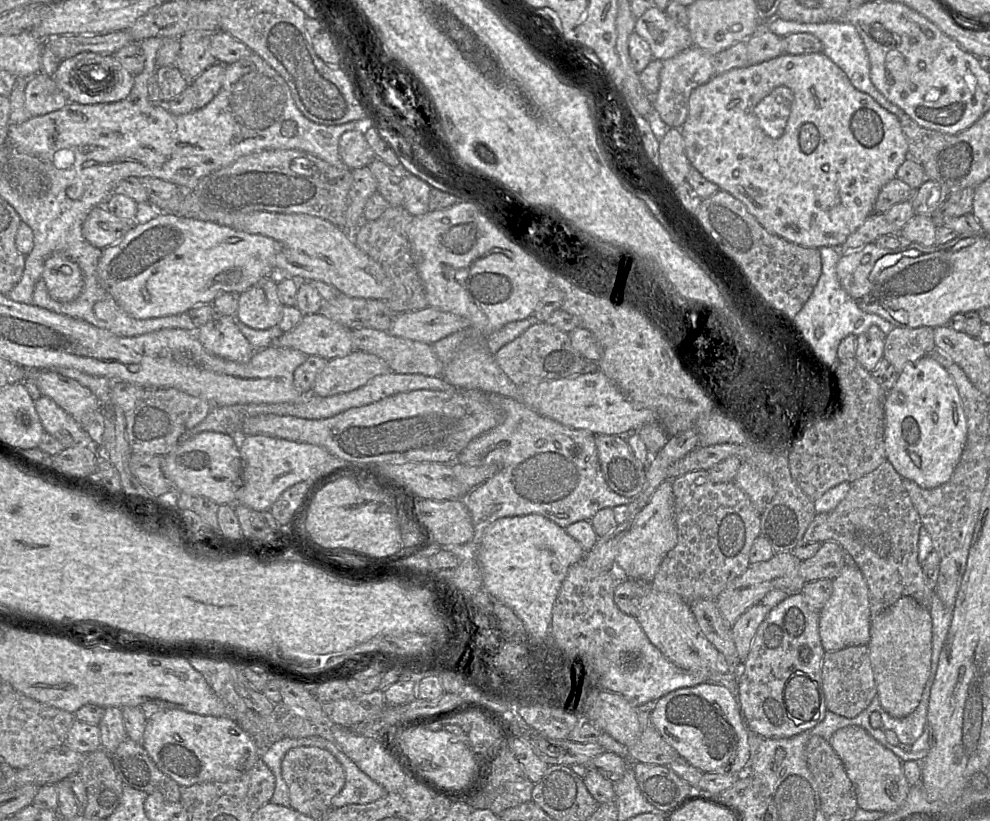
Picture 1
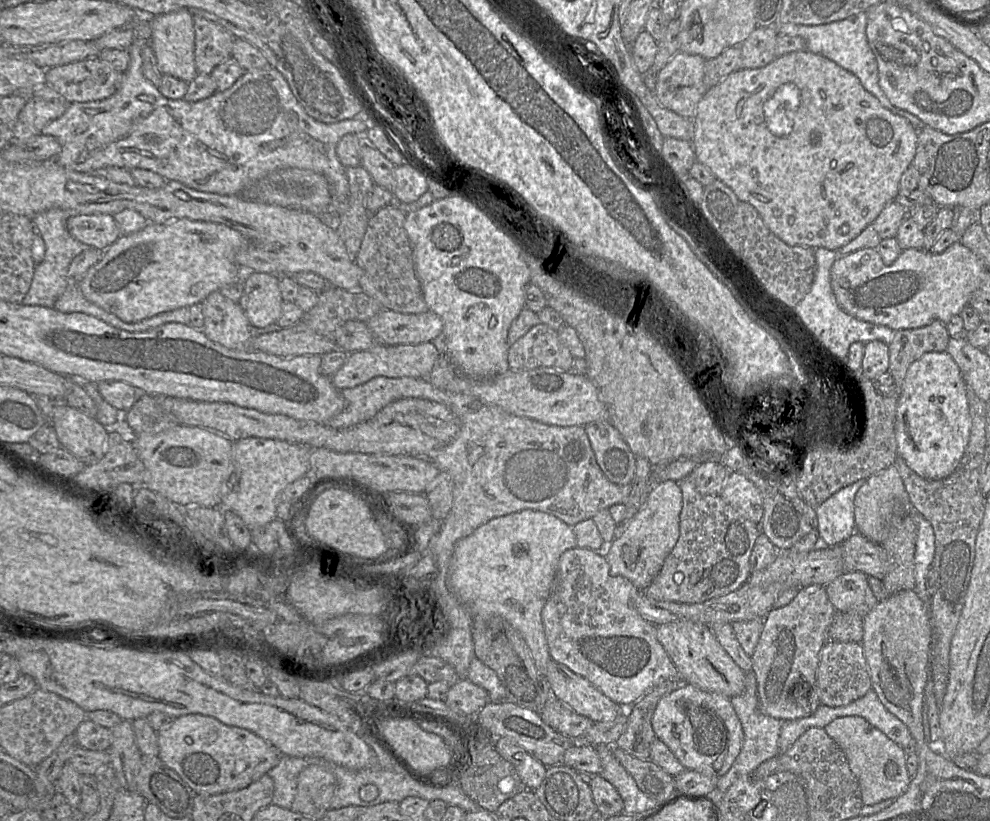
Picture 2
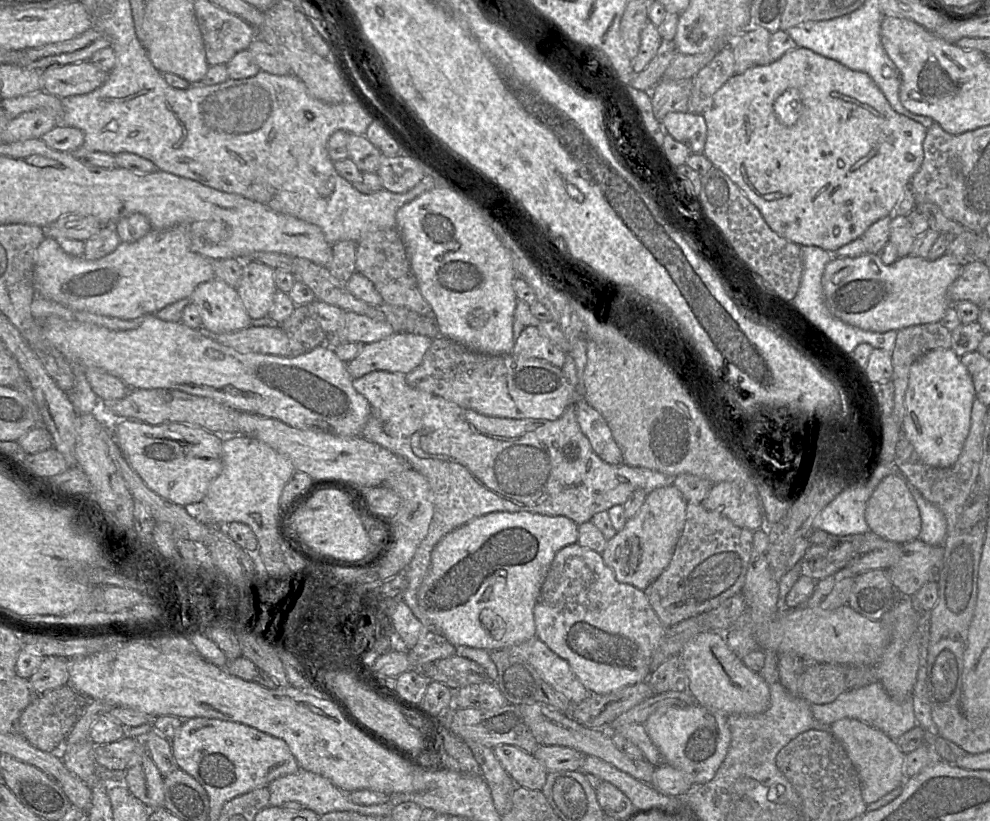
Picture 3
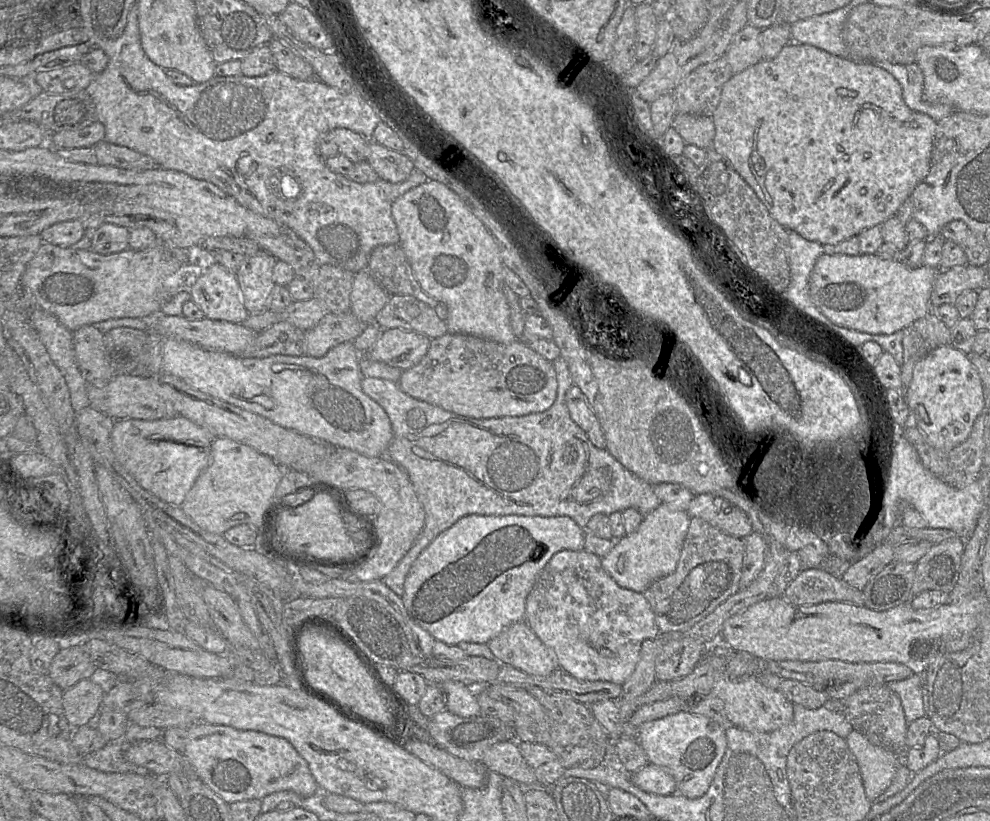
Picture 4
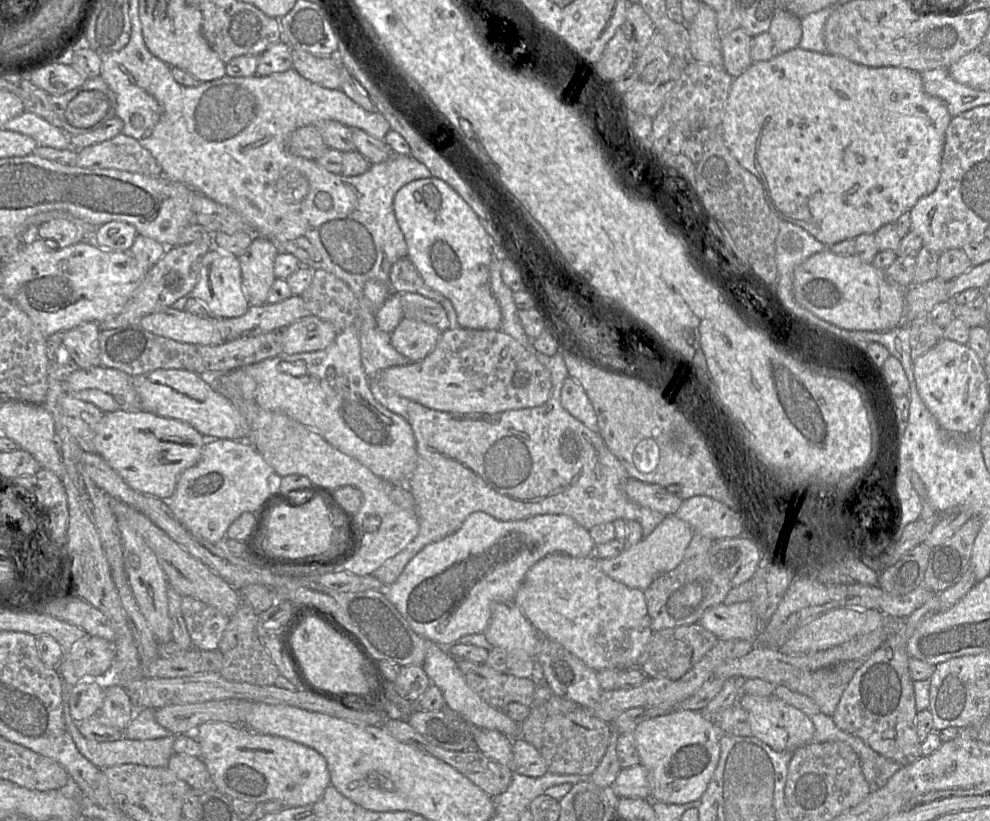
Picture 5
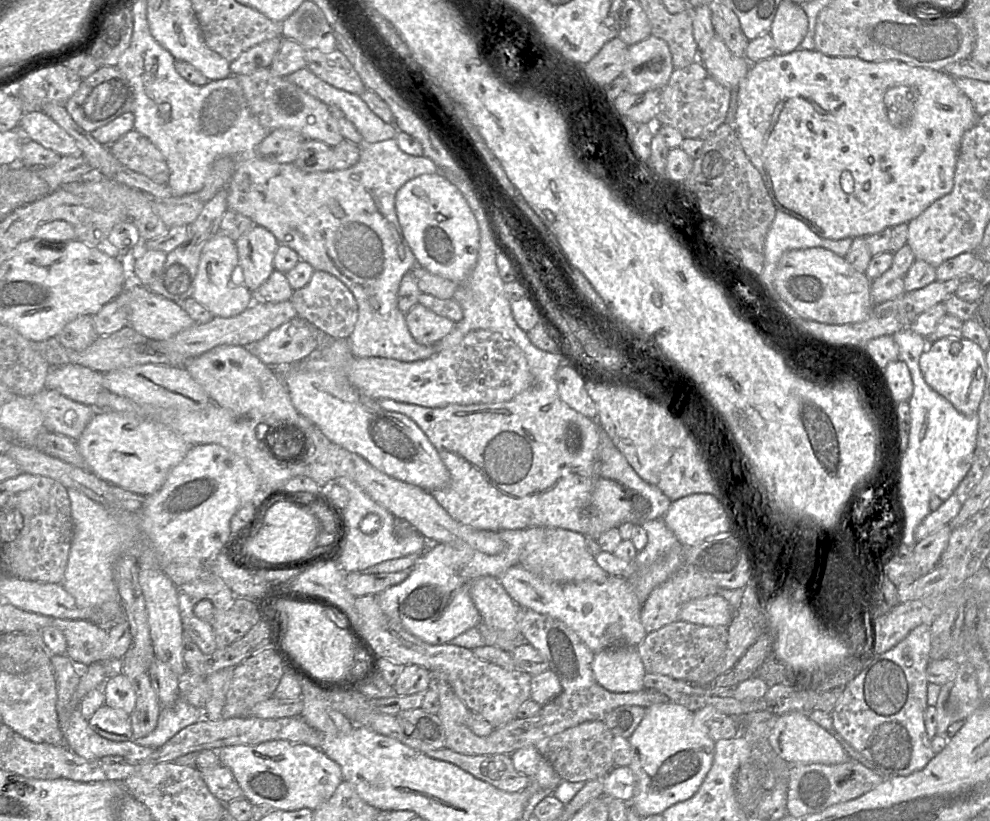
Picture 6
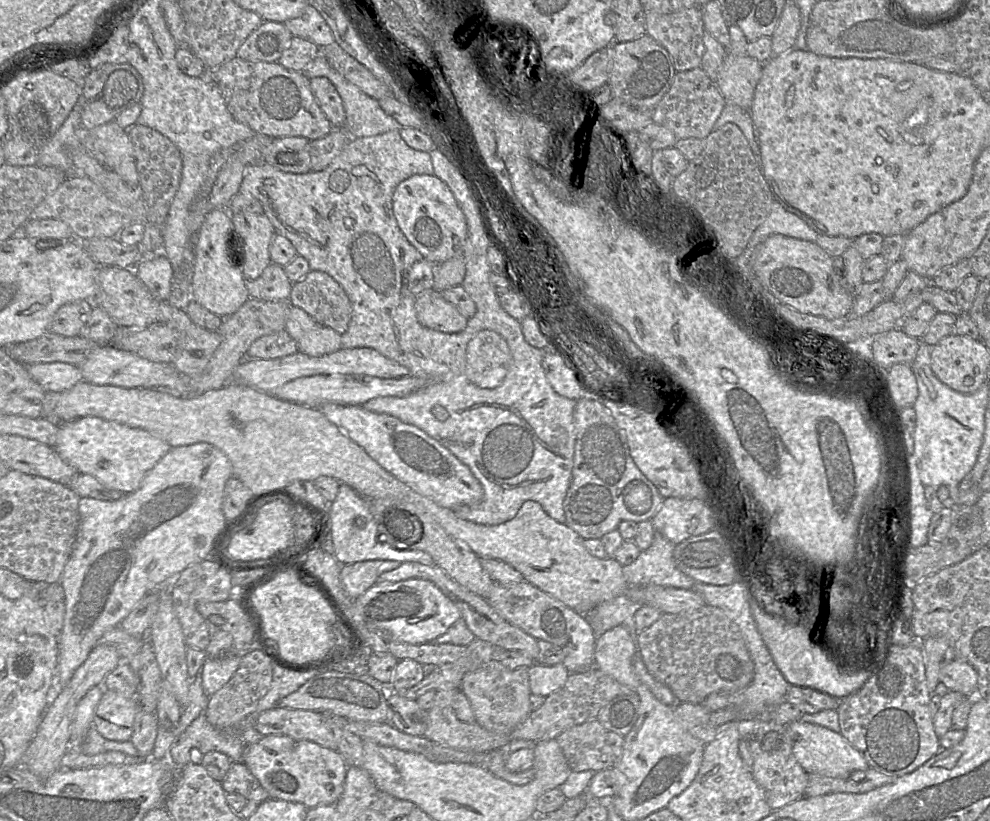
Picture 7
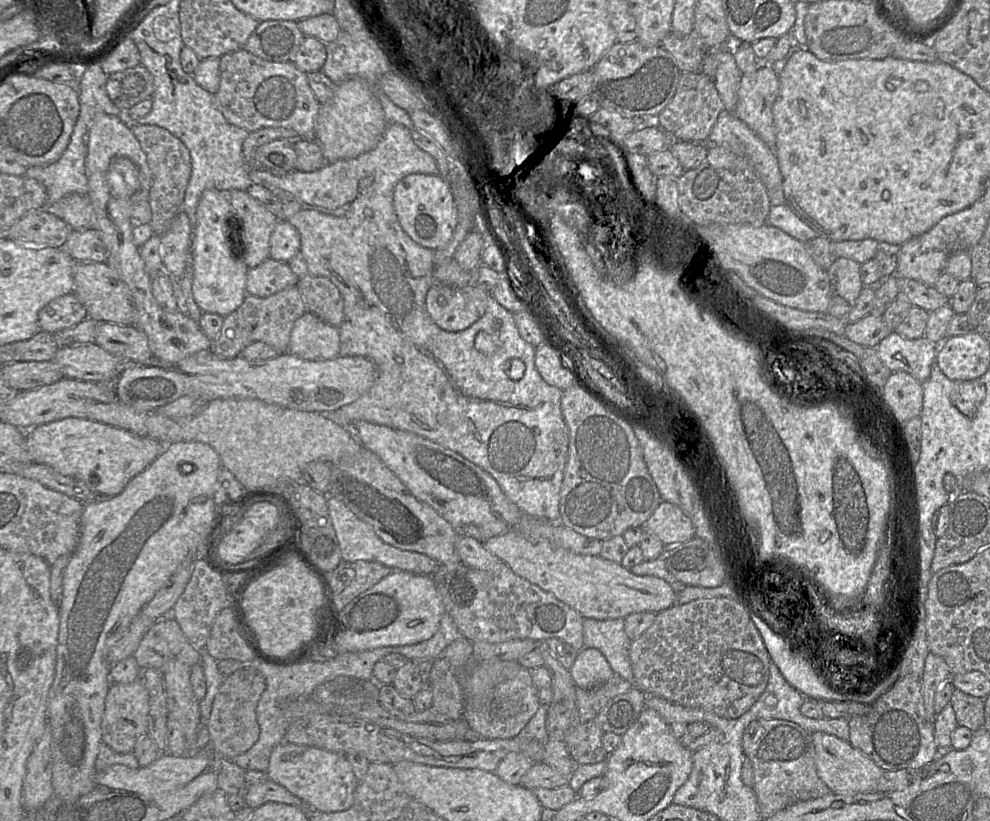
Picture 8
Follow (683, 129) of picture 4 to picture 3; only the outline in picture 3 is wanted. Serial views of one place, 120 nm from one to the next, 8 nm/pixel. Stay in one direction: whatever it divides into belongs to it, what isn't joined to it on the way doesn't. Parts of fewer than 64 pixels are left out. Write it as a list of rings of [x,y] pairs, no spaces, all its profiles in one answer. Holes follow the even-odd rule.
[[[670,112],[661,125],[665,134],[687,146],[691,154],[703,154],[707,126],[702,114]]]

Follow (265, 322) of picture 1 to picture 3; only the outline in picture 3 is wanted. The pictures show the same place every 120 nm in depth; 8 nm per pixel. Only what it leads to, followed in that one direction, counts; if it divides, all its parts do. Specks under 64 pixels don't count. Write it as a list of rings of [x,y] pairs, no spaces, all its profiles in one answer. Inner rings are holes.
[[[244,260],[242,276],[236,288],[251,319],[268,316],[277,291],[273,268],[256,260]]]

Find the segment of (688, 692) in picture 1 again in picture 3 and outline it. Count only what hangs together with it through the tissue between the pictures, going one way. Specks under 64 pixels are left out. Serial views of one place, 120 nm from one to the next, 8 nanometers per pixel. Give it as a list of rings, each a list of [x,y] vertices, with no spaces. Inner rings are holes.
[[[700,704],[679,707],[664,705],[650,715],[644,728],[659,749],[664,763],[687,774],[695,785],[704,785],[716,775],[731,742],[728,716],[712,712]]]

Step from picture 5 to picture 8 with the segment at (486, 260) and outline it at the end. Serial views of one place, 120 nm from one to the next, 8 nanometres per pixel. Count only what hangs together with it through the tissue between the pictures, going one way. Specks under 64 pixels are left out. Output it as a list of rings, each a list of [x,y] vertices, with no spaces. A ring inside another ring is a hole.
[[[413,173],[402,178],[394,188],[393,206],[399,223],[411,239],[433,250],[449,242],[458,222],[452,191],[439,174]]]

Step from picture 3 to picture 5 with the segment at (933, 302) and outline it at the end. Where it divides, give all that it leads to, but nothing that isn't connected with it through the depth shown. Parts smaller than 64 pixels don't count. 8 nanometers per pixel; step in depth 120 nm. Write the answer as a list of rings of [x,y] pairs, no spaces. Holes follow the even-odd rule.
[[[822,251],[793,270],[796,301],[820,319],[846,330],[890,331],[904,320],[905,291],[891,283],[885,270],[862,262],[858,256]]]

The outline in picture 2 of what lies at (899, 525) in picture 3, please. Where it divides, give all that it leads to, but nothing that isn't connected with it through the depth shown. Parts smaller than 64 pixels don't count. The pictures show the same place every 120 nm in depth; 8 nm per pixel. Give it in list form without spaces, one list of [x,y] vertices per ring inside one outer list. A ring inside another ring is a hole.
[[[891,465],[867,478],[857,491],[854,499],[856,532],[881,544],[888,536],[890,526],[898,526],[911,506],[912,503],[899,471],[894,465]]]

